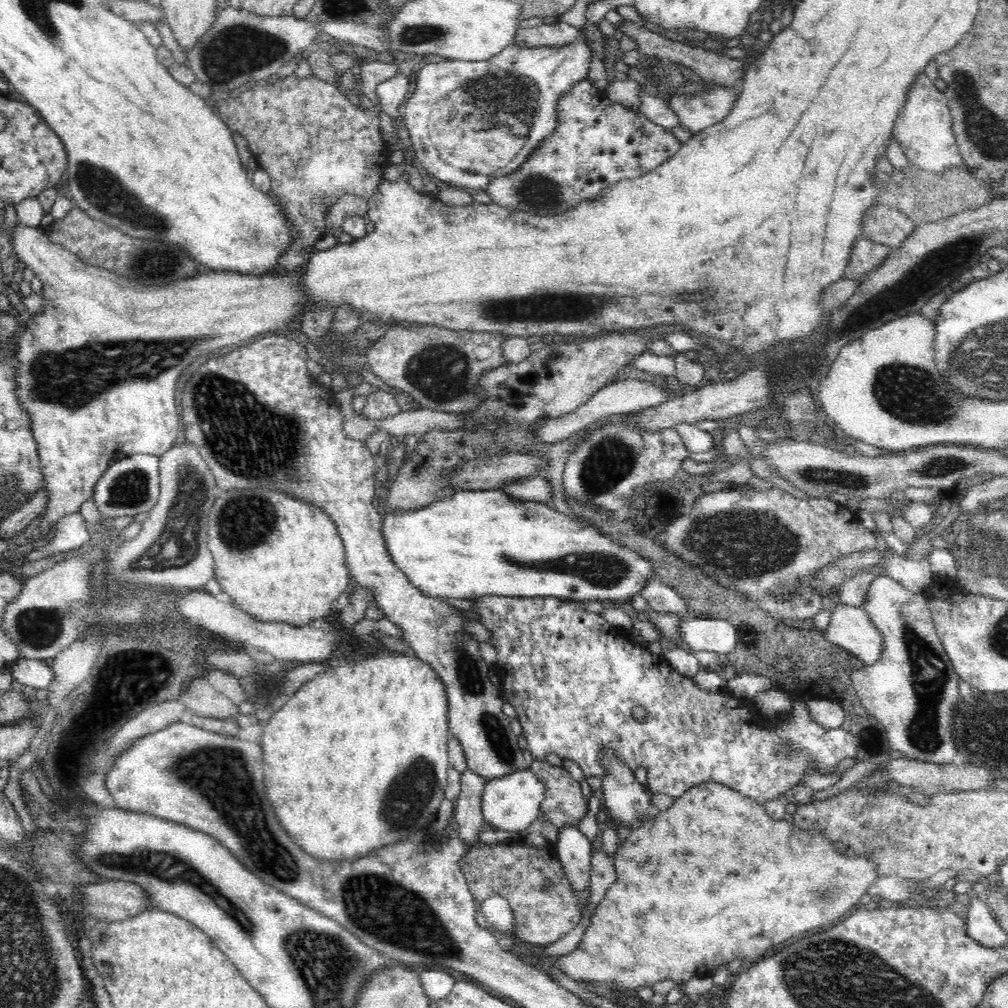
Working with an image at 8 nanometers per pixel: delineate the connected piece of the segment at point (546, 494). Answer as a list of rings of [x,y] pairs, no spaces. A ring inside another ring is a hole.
[[[538,477],[522,478],[516,482],[502,484],[499,489],[510,497],[520,501],[532,501],[552,506],[553,486],[550,479]]]

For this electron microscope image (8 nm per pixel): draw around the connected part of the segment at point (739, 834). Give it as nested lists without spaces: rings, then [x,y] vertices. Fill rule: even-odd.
[[[712,781],[692,786],[680,798],[676,798],[669,809],[656,811],[655,815],[646,820],[640,828],[630,831],[630,835],[622,841],[613,859],[618,874],[617,880],[606,890],[606,897],[591,917],[576,949],[570,954],[543,959],[547,964],[550,964],[552,969],[558,969],[574,981],[584,985],[601,982],[614,983],[626,989],[636,989],[642,985],[652,987],[665,979],[678,984],[688,982],[696,977],[712,977],[714,970],[728,965],[730,961],[737,958],[744,959],[747,965],[755,963],[768,950],[770,952],[779,950],[795,939],[806,936],[806,934],[812,934],[810,930],[814,930],[814,928],[822,928],[830,922],[841,922],[848,910],[859,905],[859,900],[862,898],[862,894],[867,893],[867,888],[880,878],[878,867],[872,859],[842,855],[834,849],[834,845],[826,839],[826,835],[802,830],[794,823],[788,823],[784,820],[774,820],[755,799],[740,794],[729,786]]]

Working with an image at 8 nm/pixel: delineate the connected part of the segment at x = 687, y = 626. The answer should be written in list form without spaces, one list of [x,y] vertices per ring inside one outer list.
[[[692,619],[680,624],[681,640],[691,652],[706,650],[716,654],[730,654],[738,643],[737,628],[722,619]]]

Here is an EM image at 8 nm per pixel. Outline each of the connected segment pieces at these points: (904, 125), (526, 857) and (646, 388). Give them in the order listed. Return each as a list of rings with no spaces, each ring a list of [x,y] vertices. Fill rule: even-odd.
[[[922,72],[908,90],[908,100],[896,118],[893,136],[902,147],[912,169],[932,173],[944,172],[963,164],[958,141],[952,131],[952,113],[945,93],[939,91],[933,81]]]
[[[516,838],[492,846],[474,846],[459,863],[475,902],[479,905],[493,894],[500,894],[515,911],[514,937],[535,945],[556,942],[580,922],[583,906],[577,902],[574,889],[565,874],[555,848],[529,846],[522,838]],[[544,882],[552,882],[546,889]]]
[[[626,379],[623,382],[610,382],[601,390],[598,390],[588,402],[576,408],[574,412],[565,414],[564,417],[558,419],[545,419],[543,422],[531,427],[531,430],[539,438],[538,442],[562,442],[570,438],[572,434],[586,428],[589,424],[612,414],[637,413],[639,410],[658,406],[662,402],[668,402],[671,398],[670,390],[664,390],[662,386],[656,386],[656,384],[647,381]]]

